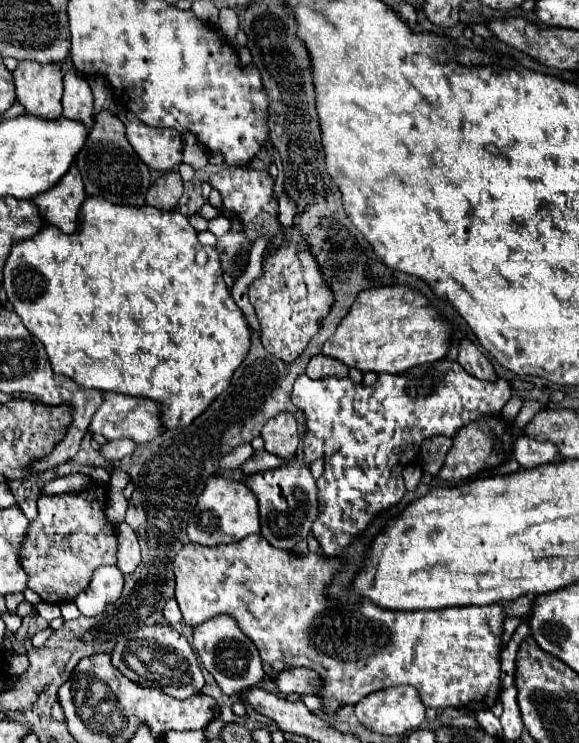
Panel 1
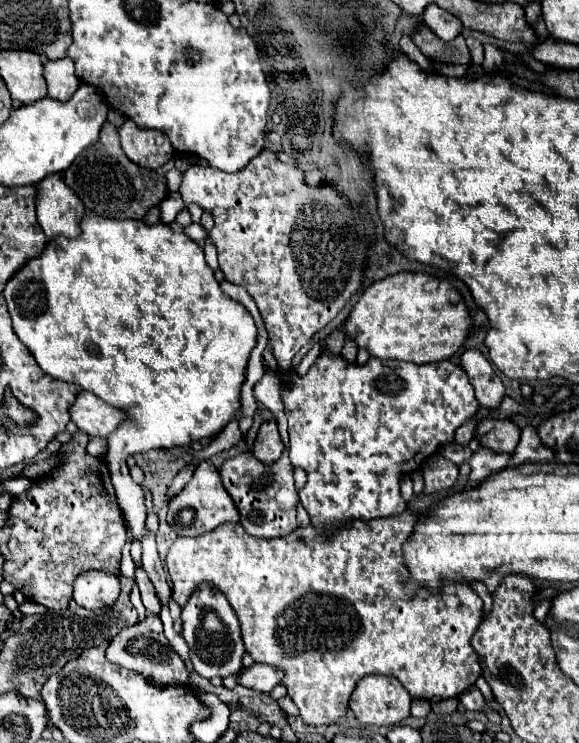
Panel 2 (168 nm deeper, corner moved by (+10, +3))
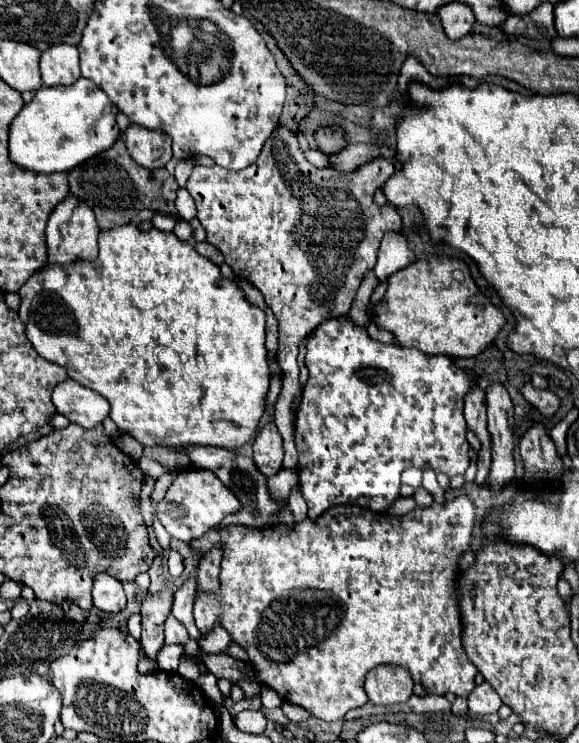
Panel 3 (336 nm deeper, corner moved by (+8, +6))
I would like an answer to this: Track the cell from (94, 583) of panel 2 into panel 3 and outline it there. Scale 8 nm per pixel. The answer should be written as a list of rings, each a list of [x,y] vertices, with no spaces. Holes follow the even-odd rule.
[[[99,573],[99,577],[95,577],[95,585],[93,585],[93,603],[99,611],[103,611],[107,615],[123,611],[125,609],[123,585],[119,581],[115,581],[113,577]]]

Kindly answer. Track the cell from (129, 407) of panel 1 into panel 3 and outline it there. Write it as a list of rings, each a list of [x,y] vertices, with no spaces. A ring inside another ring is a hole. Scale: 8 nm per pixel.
[[[65,379],[53,387],[51,401],[57,413],[65,415],[69,421],[79,423],[85,429],[99,425],[109,415],[105,397],[99,397],[99,393],[93,389],[87,389],[71,379]]]

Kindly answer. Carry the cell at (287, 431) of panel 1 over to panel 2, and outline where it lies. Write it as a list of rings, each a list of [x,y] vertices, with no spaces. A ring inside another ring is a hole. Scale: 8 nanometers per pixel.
[[[265,420],[259,428],[259,432],[257,432],[253,456],[257,456],[265,464],[271,464],[281,456],[281,452],[283,452],[283,444],[281,444],[281,438],[279,438],[277,422]]]

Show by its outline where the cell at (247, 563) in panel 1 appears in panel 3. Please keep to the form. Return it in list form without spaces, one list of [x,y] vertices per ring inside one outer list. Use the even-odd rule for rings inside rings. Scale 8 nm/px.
[[[459,495],[453,501],[447,501],[445,505],[433,503],[431,507],[425,509],[415,507],[411,513],[401,517],[371,513],[369,509],[359,509],[357,505],[339,505],[339,509],[329,509],[327,513],[323,513],[319,521],[303,519],[297,525],[273,525],[263,529],[253,529],[243,525],[229,525],[221,531],[211,529],[201,539],[191,541],[191,545],[199,555],[207,553],[215,543],[223,545],[223,561],[219,575],[221,587],[219,593],[199,593],[195,597],[195,607],[193,607],[195,625],[201,633],[209,633],[215,627],[215,623],[219,623],[231,635],[231,639],[247,651],[249,661],[255,665],[255,675],[263,685],[271,687],[285,701],[307,709],[313,717],[319,717],[323,721],[339,721],[345,717],[349,709],[363,707],[368,701],[363,687],[365,675],[367,671],[371,671],[381,663],[395,663],[407,667],[415,681],[415,695],[453,693],[455,697],[467,697],[475,687],[477,669],[467,659],[461,647],[461,617],[459,617],[459,605],[455,603],[455,577],[459,577],[459,569],[457,569],[459,555],[471,547],[469,543],[471,543],[473,523],[475,523],[473,501],[469,495]]]

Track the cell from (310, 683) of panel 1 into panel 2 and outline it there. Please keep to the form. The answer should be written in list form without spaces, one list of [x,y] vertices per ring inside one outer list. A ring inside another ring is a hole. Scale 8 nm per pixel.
[[[253,664],[251,668],[243,668],[239,684],[259,690],[259,692],[271,692],[277,684],[281,684],[285,672],[281,668],[273,668],[269,664]]]

